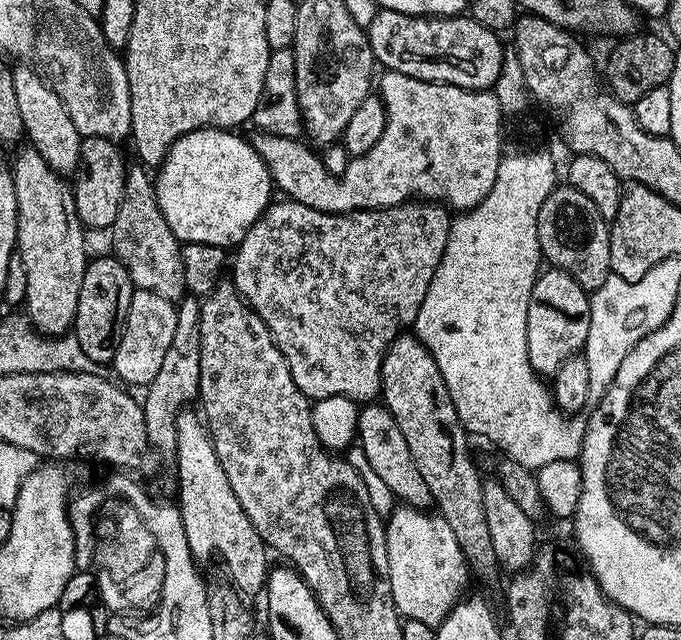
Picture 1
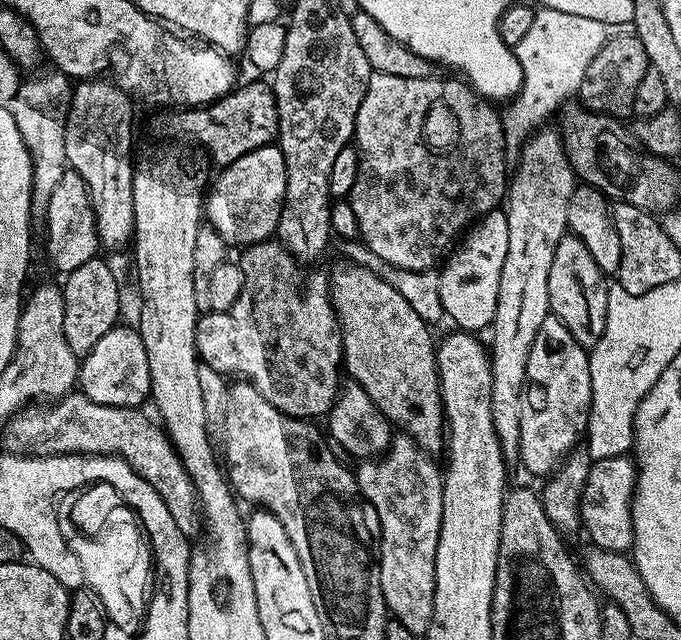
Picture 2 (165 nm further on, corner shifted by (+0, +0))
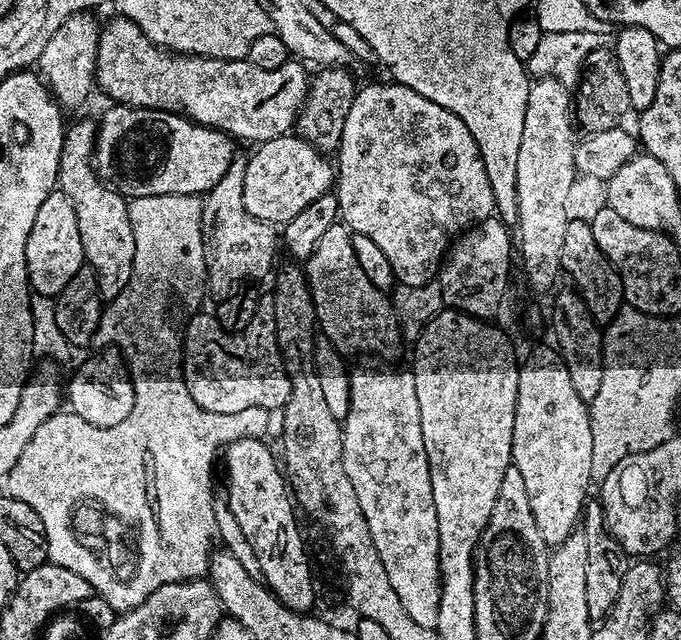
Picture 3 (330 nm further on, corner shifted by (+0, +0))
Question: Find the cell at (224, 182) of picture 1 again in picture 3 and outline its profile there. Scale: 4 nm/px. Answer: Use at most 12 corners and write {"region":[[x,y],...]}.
{"region":[[299,135],[263,141],[246,210],[283,226],[334,188],[334,164]]}

